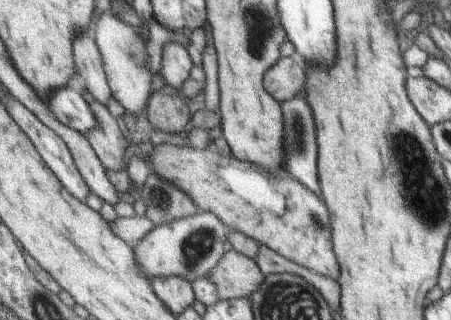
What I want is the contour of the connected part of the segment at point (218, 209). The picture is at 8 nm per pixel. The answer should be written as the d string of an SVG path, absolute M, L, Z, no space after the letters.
M161 143L142 156L153 173L161 180L180 190L198 208L199 212L213 213L229 230L242 232L259 245L265 245L275 254L308 268L323 276L337 280L339 268L331 250L331 228L325 204L301 181L285 174L271 175L256 164L220 156L214 149L192 149L174 144Z

